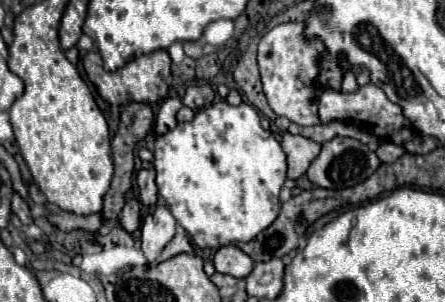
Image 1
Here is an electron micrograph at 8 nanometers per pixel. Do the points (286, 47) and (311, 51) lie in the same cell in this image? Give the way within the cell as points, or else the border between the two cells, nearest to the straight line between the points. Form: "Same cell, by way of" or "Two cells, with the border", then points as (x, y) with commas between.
Same cell, by way of (306, 48)

